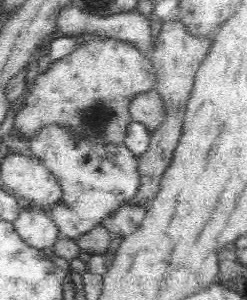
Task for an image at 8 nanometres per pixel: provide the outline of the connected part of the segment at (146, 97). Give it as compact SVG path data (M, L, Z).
M156 90L136 95L129 103L132 121L143 123L153 132L165 119L166 108L160 94Z

